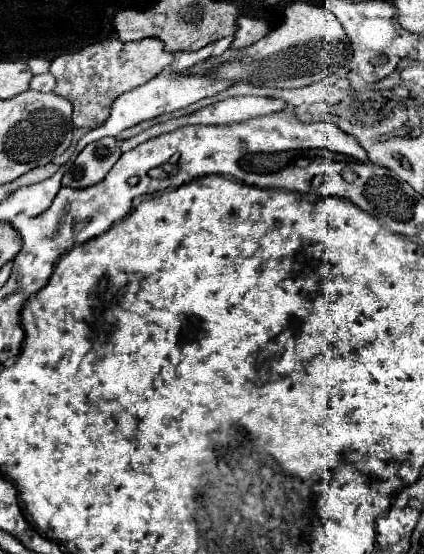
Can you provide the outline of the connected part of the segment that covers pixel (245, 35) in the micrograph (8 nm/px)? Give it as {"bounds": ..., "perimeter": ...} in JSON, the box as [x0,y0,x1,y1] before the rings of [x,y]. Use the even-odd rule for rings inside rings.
{"bounds":[231,16,269,48],"perimeter":[[[241,16],[237,20],[237,32],[235,32],[235,40],[233,40],[231,48],[251,46],[253,42],[261,40],[267,32],[269,32],[269,26],[263,20],[255,20],[255,18],[249,18],[249,16]]]}

